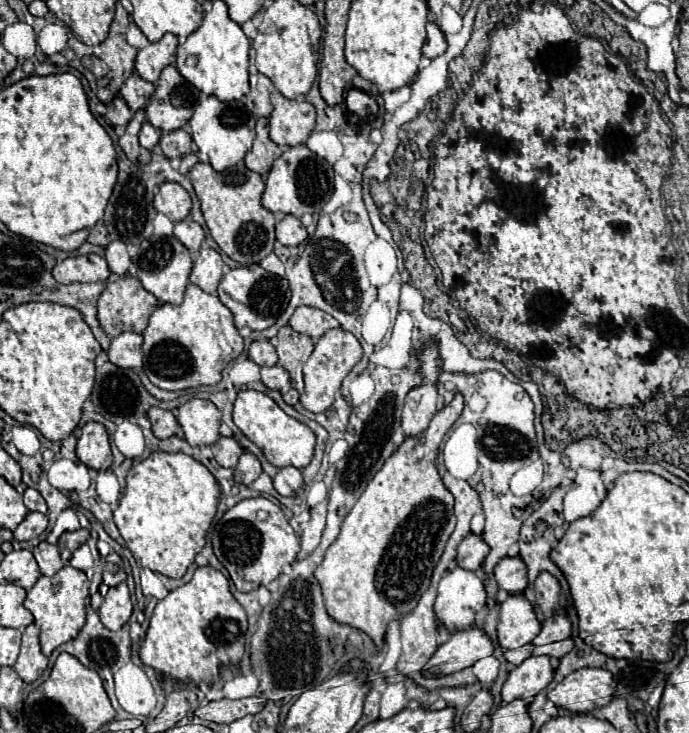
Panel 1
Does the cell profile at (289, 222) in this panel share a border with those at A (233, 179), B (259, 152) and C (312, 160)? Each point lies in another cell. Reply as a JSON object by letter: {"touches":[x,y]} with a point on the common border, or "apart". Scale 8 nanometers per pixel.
{"A":{"touches":[274,230]},"B":"apart","C":{"touches":[292,215]}}

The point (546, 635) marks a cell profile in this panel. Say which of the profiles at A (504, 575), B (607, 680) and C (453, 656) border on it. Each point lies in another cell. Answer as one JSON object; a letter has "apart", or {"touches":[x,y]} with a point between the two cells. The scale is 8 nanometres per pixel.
{"A":"apart","B":"apart","C":"apart"}

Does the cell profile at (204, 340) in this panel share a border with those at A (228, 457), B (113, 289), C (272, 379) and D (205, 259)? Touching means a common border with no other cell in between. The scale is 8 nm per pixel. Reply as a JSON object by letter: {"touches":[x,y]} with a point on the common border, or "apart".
{"A":"apart","B":{"touches":[148,319]},"C":"apart","D":{"touches":[201,289]}}

